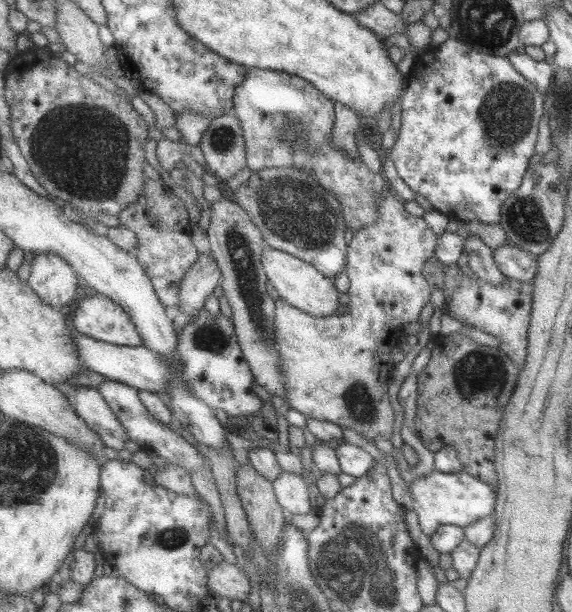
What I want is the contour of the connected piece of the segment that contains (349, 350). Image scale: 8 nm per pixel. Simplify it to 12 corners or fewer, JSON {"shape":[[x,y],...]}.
{"shape":[[393,191],[352,232],[344,313],[281,296],[286,401],[392,437],[391,351],[437,235]]}

